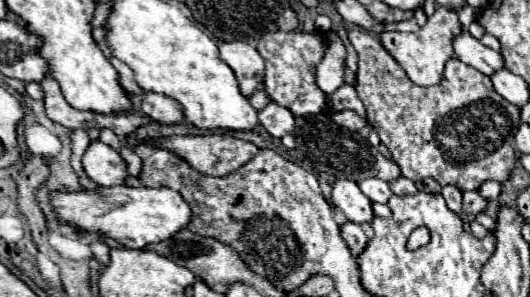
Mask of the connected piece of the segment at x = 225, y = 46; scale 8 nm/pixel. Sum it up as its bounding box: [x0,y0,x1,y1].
[219,41,265,97]

